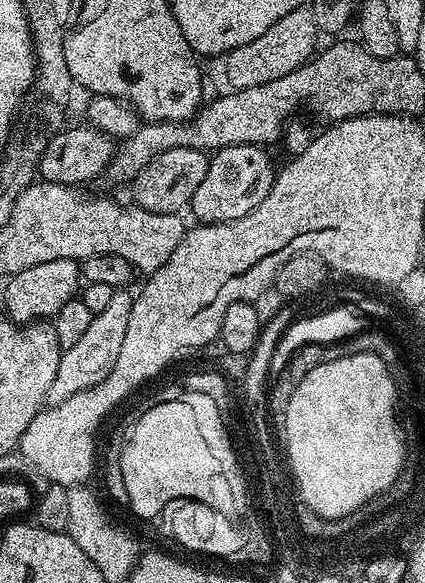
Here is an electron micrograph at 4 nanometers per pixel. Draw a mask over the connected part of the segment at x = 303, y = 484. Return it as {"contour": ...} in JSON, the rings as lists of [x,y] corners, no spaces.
{"contour":[[[370,352],[351,354],[347,358],[335,358],[335,362],[323,362],[323,366],[315,366],[315,370],[311,370],[311,374],[307,374],[307,378],[303,378],[303,382],[299,382],[299,386],[295,386],[295,390],[291,394],[291,402],[287,402],[287,406],[283,409],[283,416],[285,416],[285,448],[289,451],[287,464],[295,469],[297,490],[305,492],[305,499],[301,502],[302,504],[318,508],[324,512],[358,508],[361,500],[366,500],[368,496],[373,496],[375,492],[384,490],[385,486],[392,482],[393,472],[397,472],[397,468],[401,464],[401,446],[403,444],[403,438],[398,428],[393,428],[395,418],[393,417],[393,403],[397,399],[399,399],[398,388],[392,381],[383,358],[379,358]]]}

